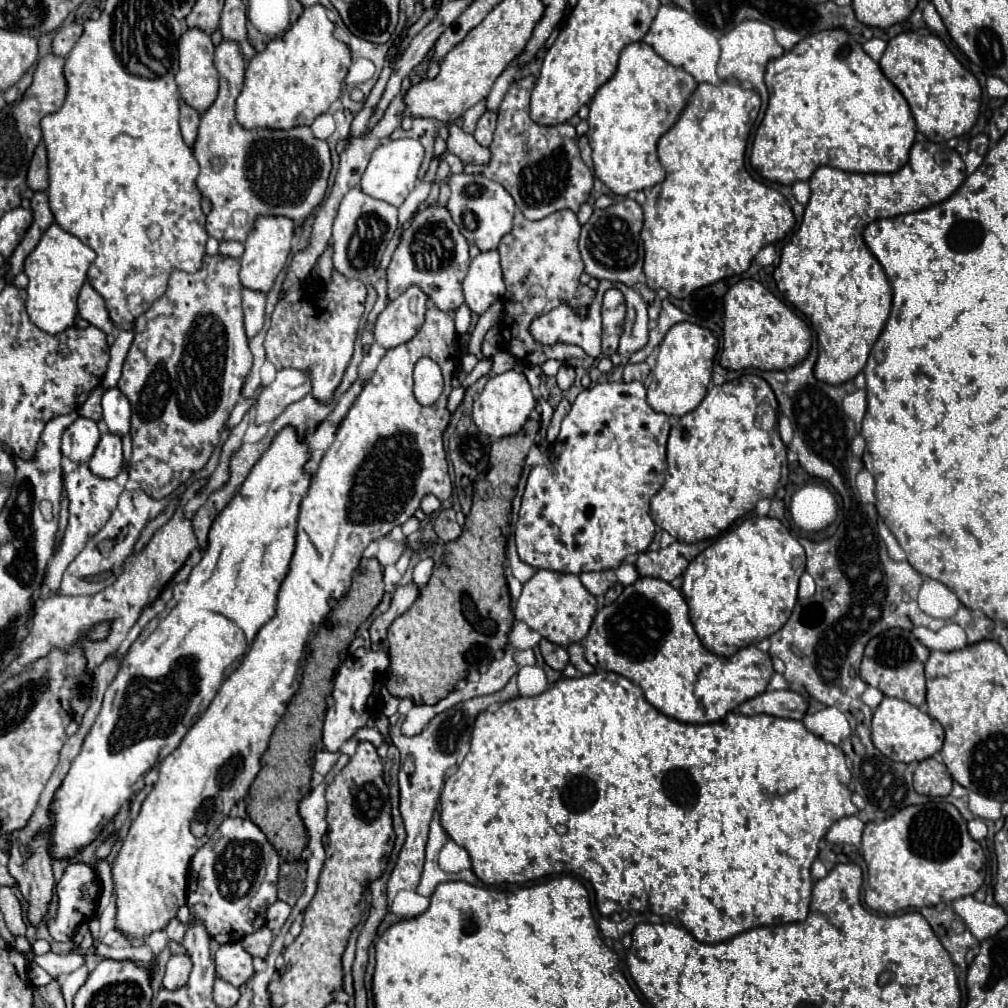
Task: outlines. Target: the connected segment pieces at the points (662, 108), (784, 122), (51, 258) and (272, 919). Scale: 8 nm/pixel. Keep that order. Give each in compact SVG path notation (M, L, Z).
M638 41L638 45L630 43L622 51L618 71L596 91L589 103L588 116L594 173L614 195L642 191L664 181L656 145L678 121L696 85L690 73L664 61L644 41Z
M826 29L826 31L818 31L814 35L808 35L804 37L796 47L792 47L788 53L784 51L782 57L776 57L776 59L770 59L768 65L766 65L766 73L764 73L764 81L766 81L766 87L768 87L768 93L770 93L770 99L768 99L768 109L764 113L764 119L760 123L760 127L756 129L756 137L754 137L754 143L752 143L752 153L750 153L750 165L768 181L776 181L776 183L782 183L782 185L792 185L796 181L808 181L810 175L822 167L822 165L828 165L828 167L836 167L836 169L842 169L842 171L850 171L850 173L894 173L898 171L902 165L906 165L908 161L908 155L910 155L910 147L914 143L914 135L916 135L916 123L914 123L914 117L910 113L910 107L904 99L904 95L882 75L880 71L880 65L864 53L862 45L858 41L852 39L852 35L844 29Z
M54 223L46 229L38 247L28 255L24 263L24 273L30 279L26 287L26 293L28 293L26 311L28 311L30 321L38 329L50 335L56 335L68 327L74 327L76 311L78 311L76 299L86 281L86 273L94 257L96 253L88 245L84 245L78 237L60 229L60 225Z
M276 901L276 903L272 903L272 905L268 907L266 925L268 925L274 933L278 933L278 931L282 929L282 925L286 923L288 915L290 915L290 905L284 903L284 901Z

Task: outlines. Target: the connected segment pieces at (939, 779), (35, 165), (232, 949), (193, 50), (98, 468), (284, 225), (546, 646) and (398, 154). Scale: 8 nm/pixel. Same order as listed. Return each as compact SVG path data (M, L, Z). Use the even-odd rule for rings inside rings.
M930 757L920 761L918 769L914 771L914 789L920 795L944 797L952 791L952 777L942 763Z
M44 143L36 147L36 153L32 157L30 169L28 169L28 187L32 191L46 191L48 189L48 165L46 165L46 149Z
M226 943L216 951L216 975L240 987L254 975L252 955L240 943Z
M188 29L178 43L180 51L180 69L176 73L176 83L182 95L182 101L196 109L198 113L204 113L218 95L218 71L214 67L214 45L210 37L200 29Z
M104 433L92 459L88 461L88 467L100 479L114 479L122 469L122 441L120 441L120 437Z
M258 217L254 231L244 241L244 255L240 259L240 281L246 289L268 293L274 285L276 275L282 271L288 255L290 255L290 243L294 237L294 223L286 217Z
M542 639L540 641L540 651L542 651L542 657L544 661L556 669L556 671L562 671L566 665L568 665L568 651L562 647L562 645L556 645L548 639Z
M398 139L398 141L384 141L380 147L374 149L370 163L362 175L360 189L380 201L386 201L394 207L400 207L408 193L414 189L418 179L418 169L422 163L424 149L416 139Z

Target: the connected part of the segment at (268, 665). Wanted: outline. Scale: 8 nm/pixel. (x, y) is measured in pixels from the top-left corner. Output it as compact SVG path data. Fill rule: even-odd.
M430 307L430 309L426 311L426 321L424 321L422 329L416 333L416 337L412 337L412 339L410 339L408 343L404 343L404 345L398 345L398 347L386 351L386 355L382 357L382 361L380 361L378 369L374 371L372 379L366 383L366 387L362 389L360 397L354 401L352 409L348 411L346 419L340 423L340 427L338 427L338 431L336 431L336 439L334 439L334 443L328 447L328 451L324 453L322 463L320 463L318 471L314 473L312 483L310 483L310 487L308 487L308 493L306 493L306 497L304 497L302 503L300 503L298 529L296 529L296 549L294 549L292 561L290 561L290 571L288 571L288 575L286 575L286 579L282 581L280 591L278 591L276 615L258 631L258 635L256 635L256 639L254 639L254 643L252 643L252 649L250 649L248 655L244 657L242 665L226 679L226 683L222 683L222 687L218 689L218 693L216 693L216 697L212 699L210 707L208 707L206 713L198 719L198 723L194 723L194 727L190 727L190 731L184 735L184 739L182 739L182 743L178 745L178 749L172 751L172 753L160 763L160 779L158 779L158 783L154 785L154 789L148 793L146 801L142 803L140 815L138 815L136 821L132 823L132 827L130 827L130 831L128 831L124 843L122 843L122 849L120 849L120 853L118 853L118 857L116 857L114 865L112 865L114 895L116 895L116 905L118 905L116 927L118 927L126 937L138 939L138 937L144 937L144 935L148 935L148 933L152 933L152 931L164 929L166 923L176 915L178 907L186 903L186 883L188 883L190 859L194 857L194 853L198 851L198 847L202 847L202 845L206 843L206 839L208 839L208 837L216 831L216 827L220 825L220 823L214 823L214 819L222 819L220 815L228 815L228 811L236 805L236 801L240 801L242 797L248 795L248 789L250 789L254 777L256 777L258 771L260 771L260 757L262 757L262 753L268 749L270 735L272 735L276 723L282 719L282 715L284 715L284 711L286 711L286 707L288 707L288 701L292 699L292 695L296 693L296 689L298 689L298 685L300 685L300 681L302 681L302 653L304 653L304 645L306 645L306 641L308 641L308 635L312 635L312 633L318 629L318 625L322 623L322 619L330 613L332 605L348 591L352 573L354 573L354 569L358 567L358 563L360 563L360 559L362 559L362 551L370 545L372 539L378 539L378 537L388 535L396 525L404 525L404 523L414 515L414 511L420 507L420 501L422 501L424 495L434 493L434 495L436 495L438 499L442 499L442 501L450 497L450 493L452 493L452 481L450 481L450 477L448 477L448 463L446 463L446 453L444 453L444 447L442 447L442 435L444 435L444 431L446 431L446 427L448 427L448 423L450 423L450 413L448 413L448 409L446 409L446 399L448 399L448 395L450 395L450 391L452 391L450 381L452 381L452 373L454 373L454 369L456 369L456 361L458 361L458 359L460 359L460 345L458 345L458 335L456 335L456 329L454 329L454 313L452 313L452 311L440 311L438 307ZM420 357L430 357L430 359L434 359L434 361L440 365L442 373L444 373L444 393L442 393L442 397L440 397L434 405L428 405L428 407L420 405L420 403L414 399L414 393L412 393L412 371L414 371L414 363L416 363ZM194 819L200 819L200 821L206 819L206 835L204 835L204 837L194 837L194 835L190 833L190 823L192 823Z

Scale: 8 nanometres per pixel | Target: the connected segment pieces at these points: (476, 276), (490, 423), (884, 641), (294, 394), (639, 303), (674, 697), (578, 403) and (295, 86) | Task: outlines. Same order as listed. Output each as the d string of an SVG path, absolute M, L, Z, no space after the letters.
M496 249L482 251L470 263L464 279L464 297L470 309L482 315L506 291L500 269L500 255Z
M506 371L500 375L494 375L488 379L486 387L482 389L482 393L478 395L478 399L474 401L474 423L476 427L490 435L490 437L506 437L506 435L514 435L522 429L522 425L526 423L526 419L530 417L530 411L534 409L536 399L532 395L530 383L524 377L524 373L518 371Z
M888 629L874 639L868 641L862 665L860 665L860 679L868 685L880 689L888 697L898 697L914 707L922 707L926 703L926 679L924 679L924 661L928 659L928 649L904 629Z
M280 369L274 383L270 383L256 401L256 423L276 419L286 405L306 397L312 391L310 373L302 369Z
M600 281L600 287L596 293L604 293L608 287L616 287L624 293L626 297L626 307L628 307L628 315L626 315L626 325L624 325L624 333L620 337L620 347L618 353L634 353L638 349L642 349L648 343L648 315L646 315L646 303L642 301L642 297L638 295L638 291L626 287L624 283L610 283L610 281Z
M638 579L634 585L624 587L618 599L602 607L588 635L582 639L586 661L596 669L614 671L632 683L636 683L650 705L654 705L664 715L682 721L682 723L714 723L724 719L726 713L734 711L736 705L752 699L758 693L766 691L770 677L774 675L772 659L768 653L762 653L756 645L748 645L734 653L732 657L718 657L710 653L698 639L690 617L684 595L662 579Z
M630 381L630 383L596 383L588 389L584 389L576 401L572 403L570 413L562 421L560 435L550 451L550 455L544 455L544 463L536 465L530 475L528 483L522 495L522 507L520 507L520 517L516 523L516 547L518 555L524 563L536 567L536 569L550 569L550 571L560 571L560 573L574 573L580 575L582 571L602 571L602 569L614 569L618 567L626 557L638 555L648 549L654 537L654 521L650 517L650 499L652 495L658 493L658 489L664 483L664 473L666 473L666 444L670 433L670 423L668 415L654 411L646 403L646 389L640 381Z
M316 3L306 7L298 21L284 33L282 39L274 39L266 45L262 53L256 53L254 59L246 67L244 89L236 101L236 119L246 129L292 129L298 125L312 125L312 121L326 113L328 107L340 97L342 81L352 63L350 49L346 43L334 37L336 25L326 17L326 9Z

